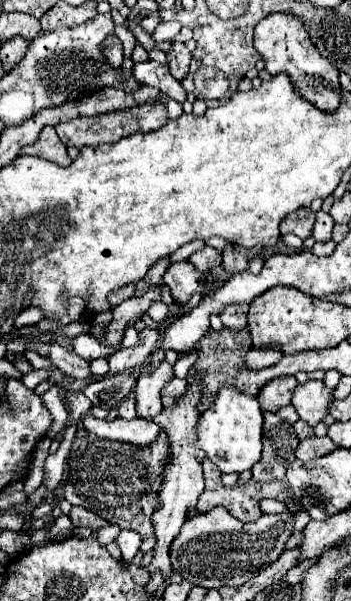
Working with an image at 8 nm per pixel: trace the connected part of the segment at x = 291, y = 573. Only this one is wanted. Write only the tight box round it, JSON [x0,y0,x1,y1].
[283,559,317,585]

